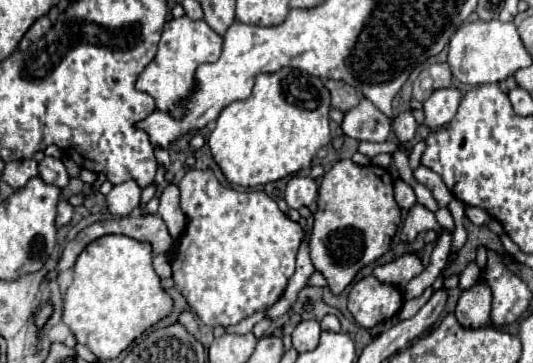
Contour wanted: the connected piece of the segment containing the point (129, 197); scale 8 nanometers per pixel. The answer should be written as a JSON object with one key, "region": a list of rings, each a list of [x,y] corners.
{"region":[[[125,181],[125,183],[115,185],[111,193],[107,195],[109,213],[115,217],[133,213],[133,209],[139,207],[139,197],[141,197],[141,189],[135,181]]]}

